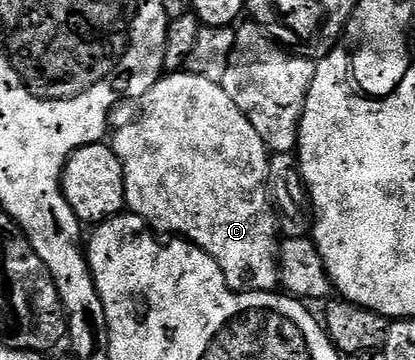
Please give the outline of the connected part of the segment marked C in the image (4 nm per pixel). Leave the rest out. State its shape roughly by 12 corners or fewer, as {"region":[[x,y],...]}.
{"region":[[182,69],[111,135],[125,206],[279,287],[271,152]]}

